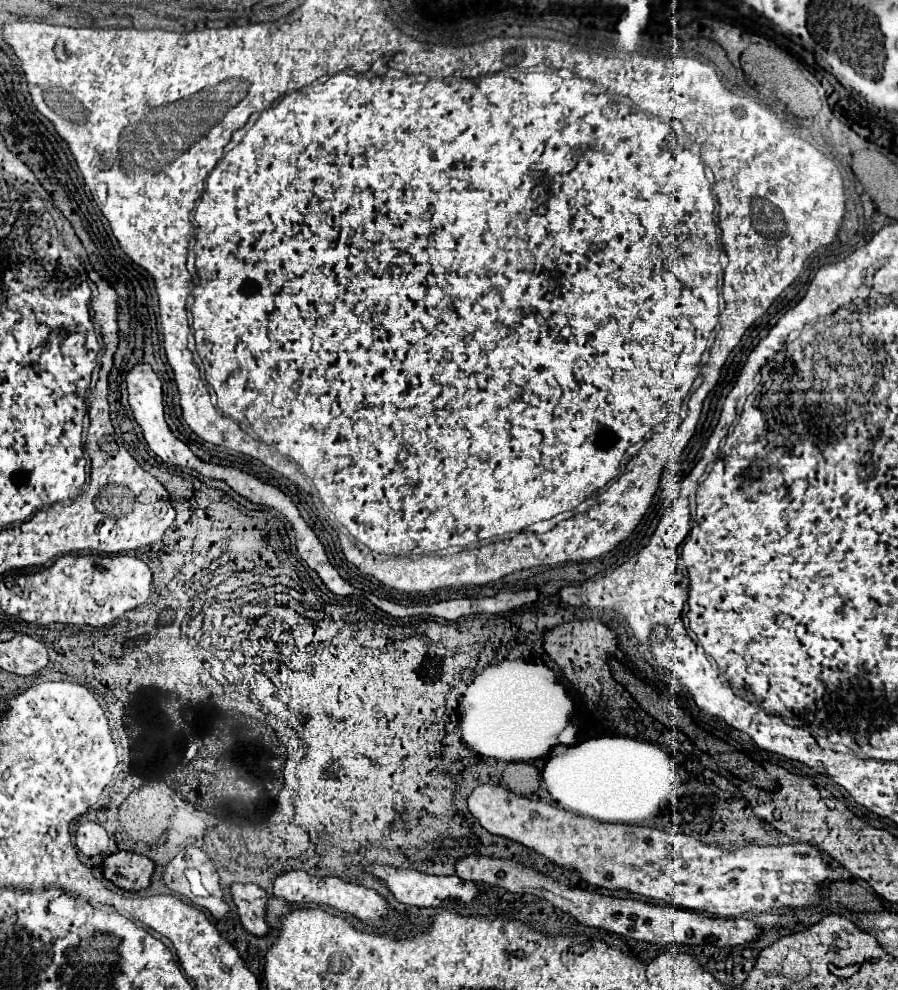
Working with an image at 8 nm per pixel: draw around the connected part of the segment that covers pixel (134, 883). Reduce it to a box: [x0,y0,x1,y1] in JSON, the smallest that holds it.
[104,852,156,892]

